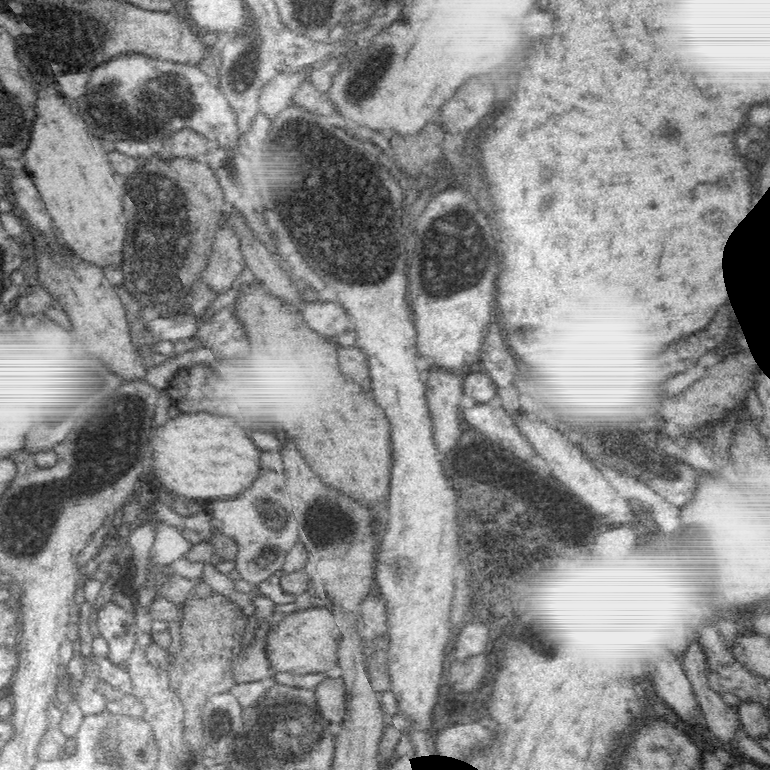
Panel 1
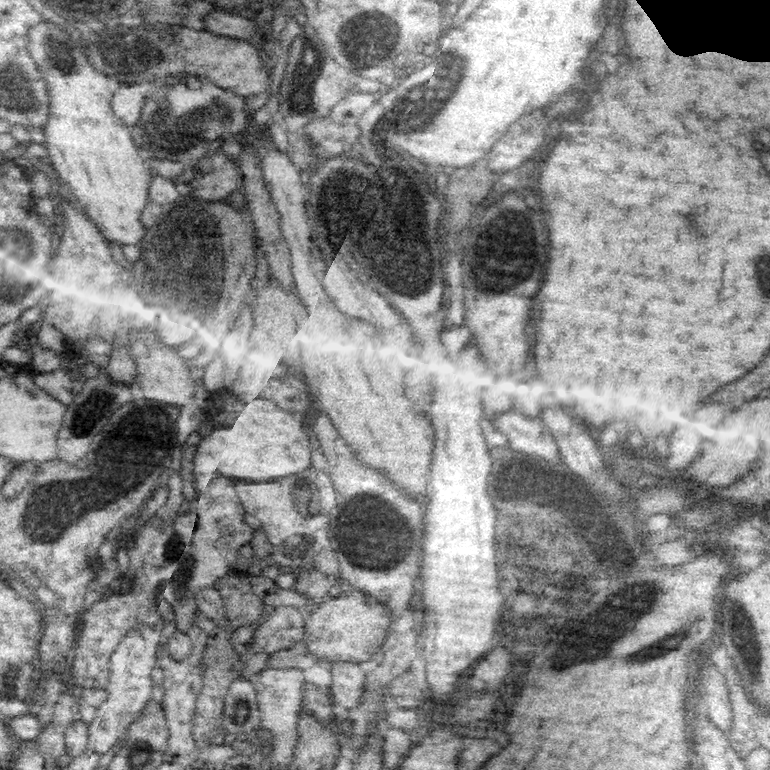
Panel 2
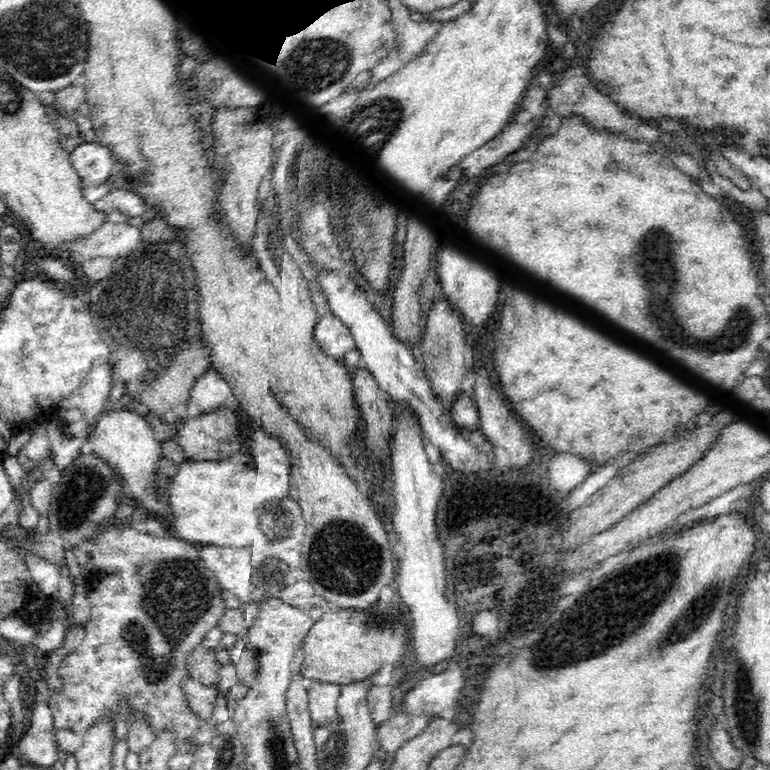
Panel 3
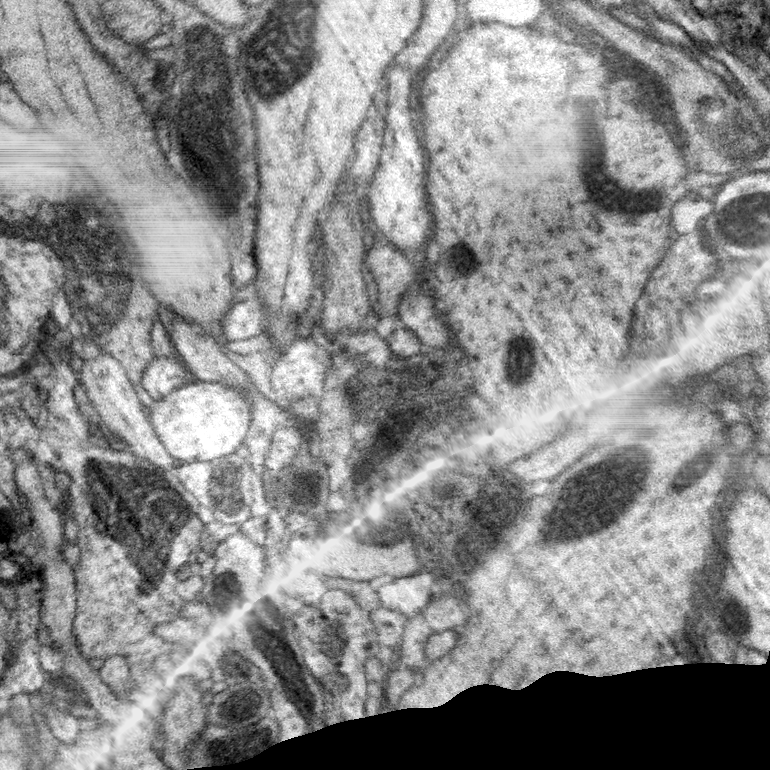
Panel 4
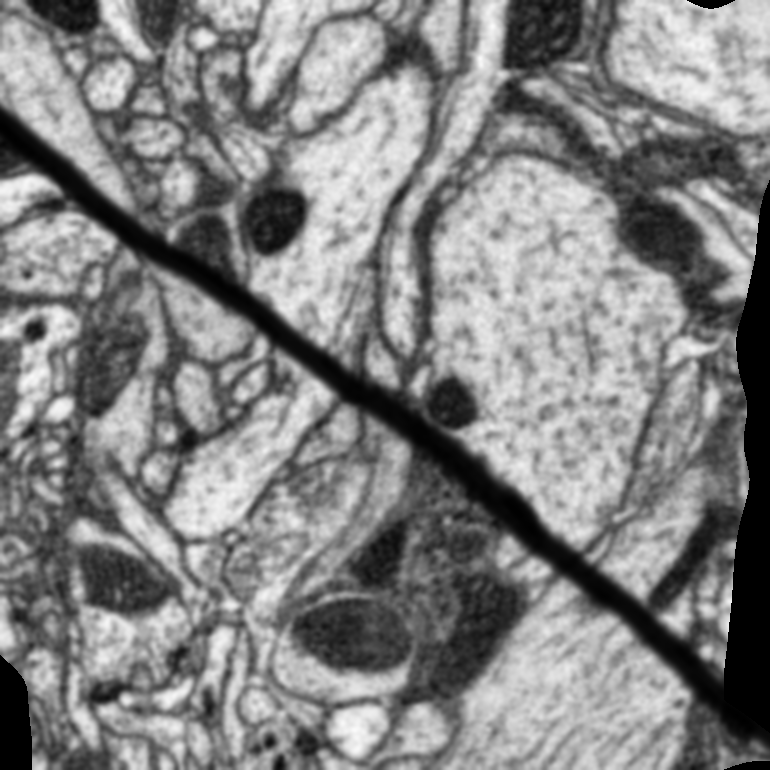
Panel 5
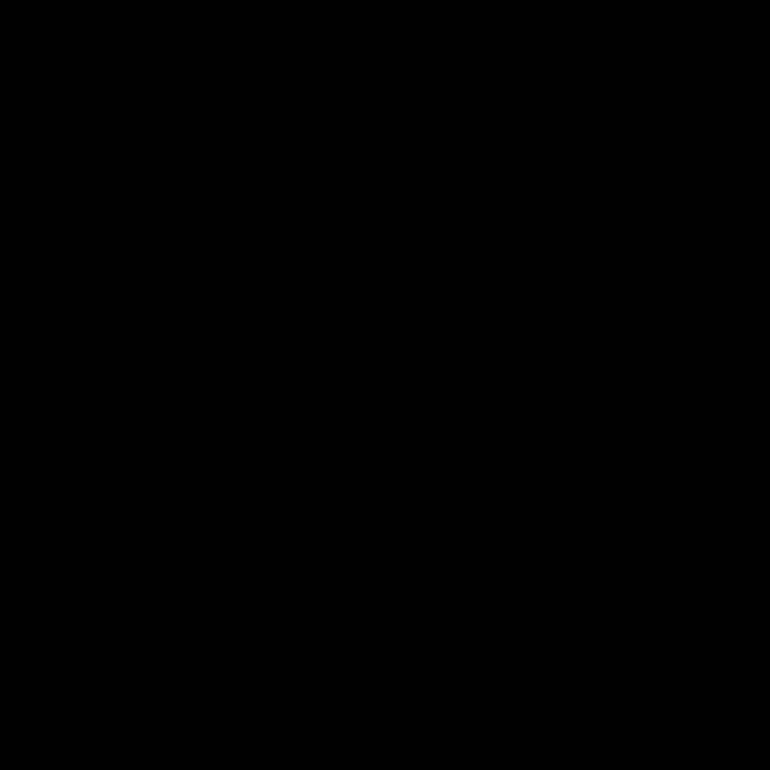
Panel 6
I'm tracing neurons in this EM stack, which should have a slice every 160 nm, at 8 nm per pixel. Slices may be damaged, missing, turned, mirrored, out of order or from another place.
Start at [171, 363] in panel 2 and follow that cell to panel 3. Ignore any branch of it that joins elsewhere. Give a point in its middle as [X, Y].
[122, 437]

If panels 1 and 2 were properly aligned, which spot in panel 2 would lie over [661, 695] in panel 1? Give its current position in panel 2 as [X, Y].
[691, 731]

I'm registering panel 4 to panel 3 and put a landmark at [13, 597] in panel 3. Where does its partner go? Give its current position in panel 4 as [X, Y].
[5, 538]

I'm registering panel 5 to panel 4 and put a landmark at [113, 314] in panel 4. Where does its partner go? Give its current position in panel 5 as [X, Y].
[126, 375]

